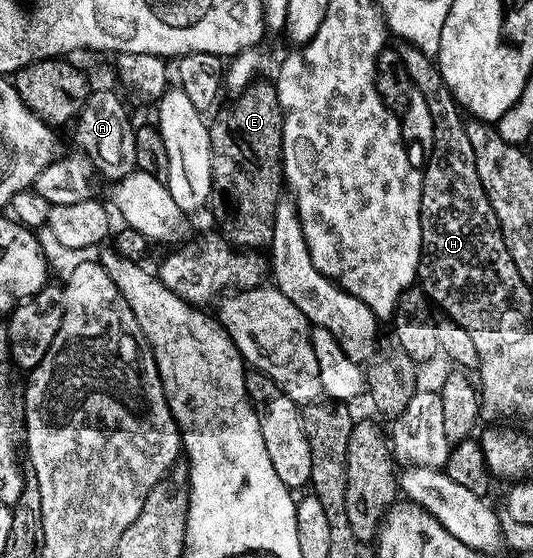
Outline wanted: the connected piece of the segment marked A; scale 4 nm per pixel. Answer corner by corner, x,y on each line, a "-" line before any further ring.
90,91
75,118
77,124
76,146
95,165
96,171
111,178
110,181
122,180
137,168
135,158
135,124
129,121
129,112
125,104
113,92

